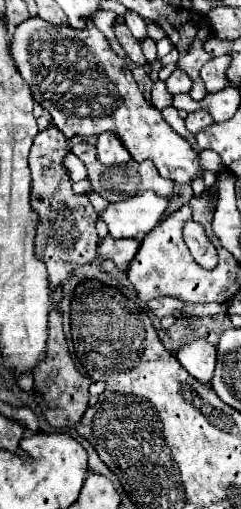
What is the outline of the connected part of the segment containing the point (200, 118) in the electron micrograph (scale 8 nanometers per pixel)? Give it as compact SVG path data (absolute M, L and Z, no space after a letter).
M203 111L189 113L189 115L187 115L187 119L185 119L185 125L187 125L187 129L189 129L193 135L195 135L195 133L199 133L201 129L209 127L211 123L213 123L211 115L207 115L207 113L203 113Z

